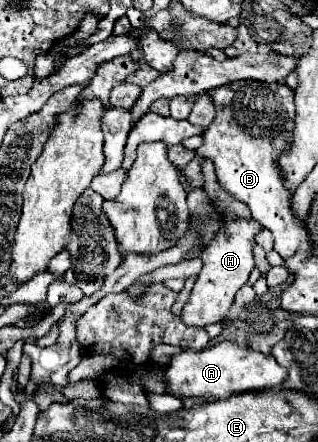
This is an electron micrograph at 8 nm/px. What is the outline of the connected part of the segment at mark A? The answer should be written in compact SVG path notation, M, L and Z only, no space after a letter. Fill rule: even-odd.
M231 340L217 342L199 352L183 350L181 354L173 356L173 360L165 370L167 394L173 394L177 398L211 396L213 400L223 400L235 392L247 392L247 390L255 392L255 390L275 388L285 382L285 376L289 376L289 372L285 372L285 368L281 368L271 354L265 356L263 352L257 352L249 346L239 346Z

